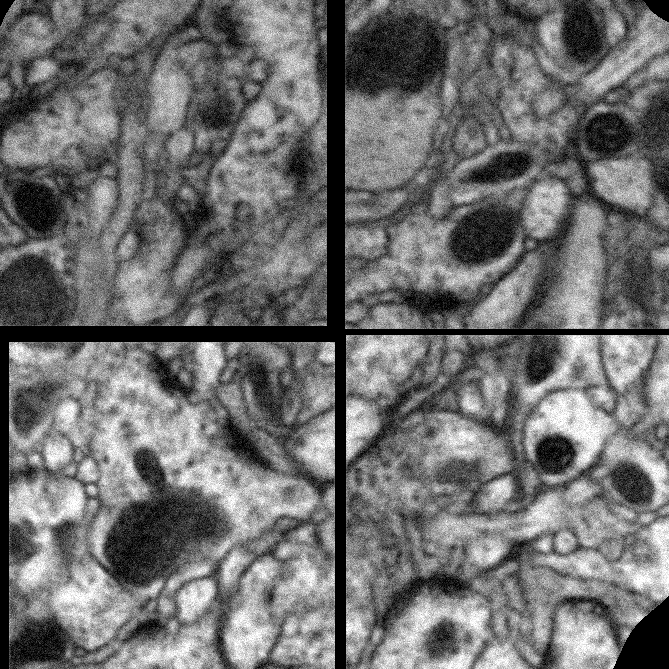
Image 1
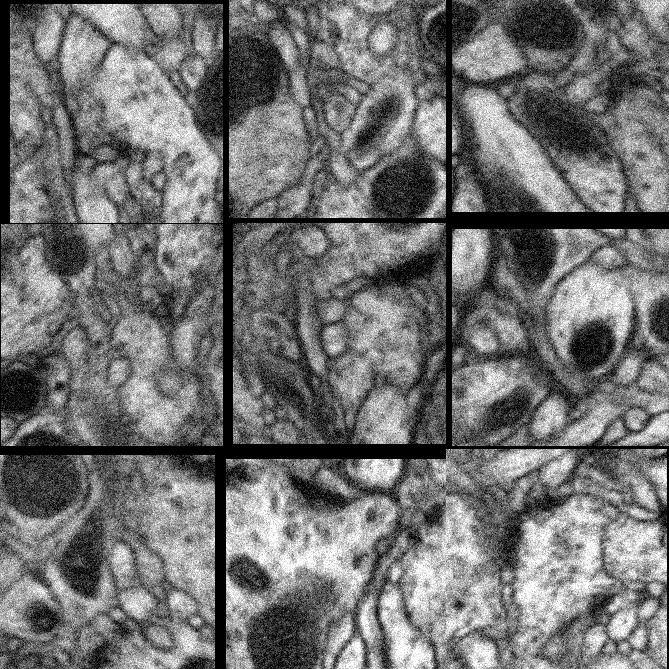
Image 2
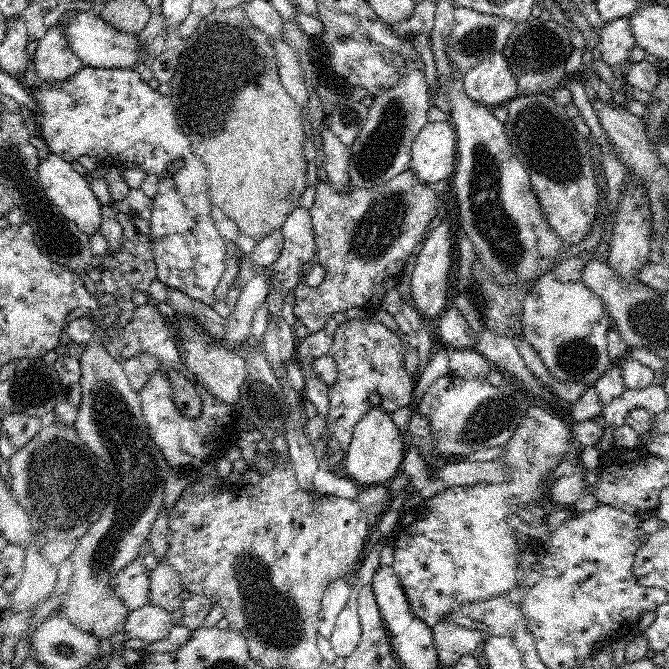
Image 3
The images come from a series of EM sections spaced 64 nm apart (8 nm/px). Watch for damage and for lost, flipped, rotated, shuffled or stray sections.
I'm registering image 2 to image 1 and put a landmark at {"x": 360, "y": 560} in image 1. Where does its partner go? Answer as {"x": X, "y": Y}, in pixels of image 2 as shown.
{"x": 456, "y": 530}

